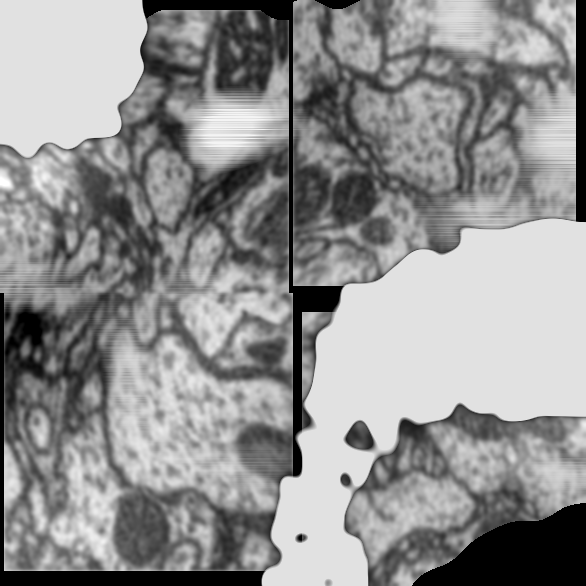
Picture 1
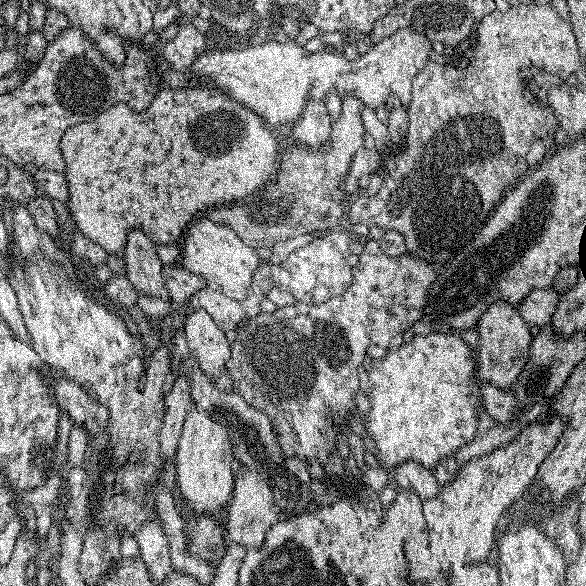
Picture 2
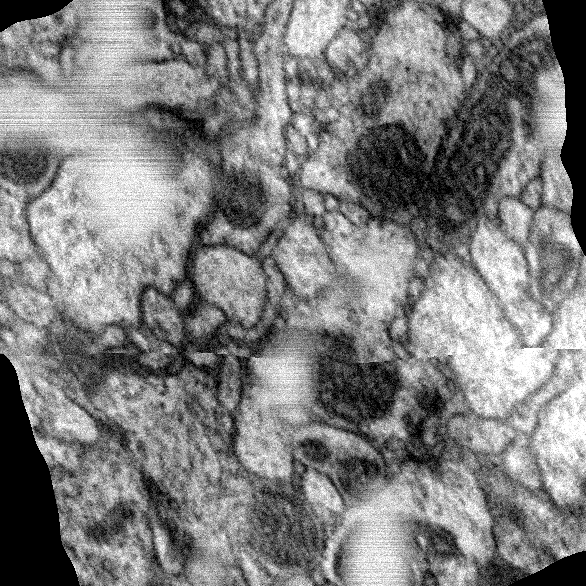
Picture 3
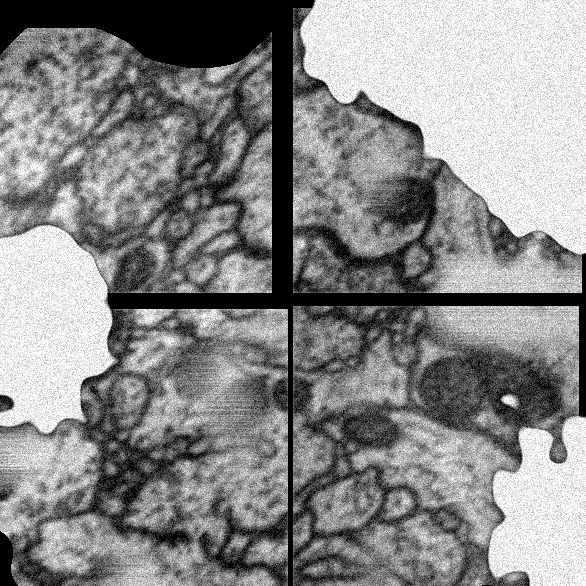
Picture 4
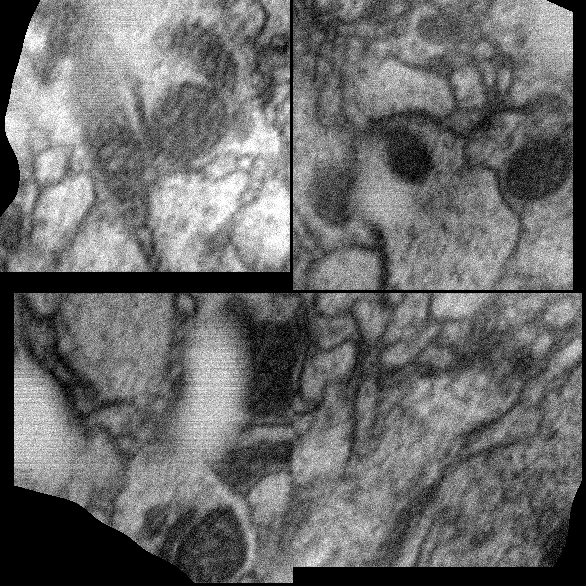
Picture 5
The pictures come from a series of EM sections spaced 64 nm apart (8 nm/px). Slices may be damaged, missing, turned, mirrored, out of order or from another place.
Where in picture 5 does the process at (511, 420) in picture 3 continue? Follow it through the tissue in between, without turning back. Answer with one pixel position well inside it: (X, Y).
(84, 402)

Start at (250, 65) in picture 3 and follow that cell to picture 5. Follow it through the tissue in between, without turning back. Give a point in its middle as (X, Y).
(323, 67)

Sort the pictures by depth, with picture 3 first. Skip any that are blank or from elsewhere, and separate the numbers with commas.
3, 5, 2, 1, 4

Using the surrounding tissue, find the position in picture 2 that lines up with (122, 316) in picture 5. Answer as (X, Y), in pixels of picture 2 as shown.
(428, 385)

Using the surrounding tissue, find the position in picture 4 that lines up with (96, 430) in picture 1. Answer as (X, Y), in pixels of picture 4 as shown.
(257, 112)

